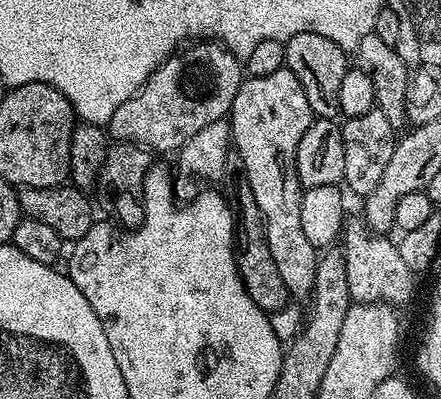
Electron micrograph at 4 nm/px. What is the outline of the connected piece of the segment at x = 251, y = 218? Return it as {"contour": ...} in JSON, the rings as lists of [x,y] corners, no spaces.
{"contour":[[[232,149],[228,154],[224,174],[226,178],[222,183],[222,194],[229,204],[234,205],[236,268],[240,274],[240,280],[246,293],[250,293],[254,305],[258,305],[258,309],[275,313],[290,303],[290,296],[286,285],[282,285],[282,277],[278,274],[278,269],[274,265],[274,257],[270,253],[270,245],[266,241],[264,214],[258,209],[258,201],[254,201],[250,181],[246,181],[246,173],[240,160],[240,154],[235,149]]]}

